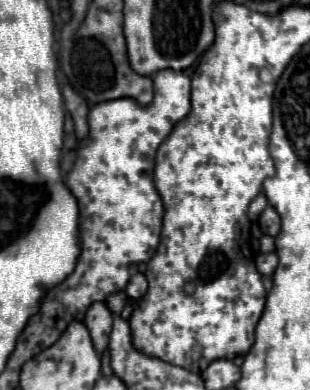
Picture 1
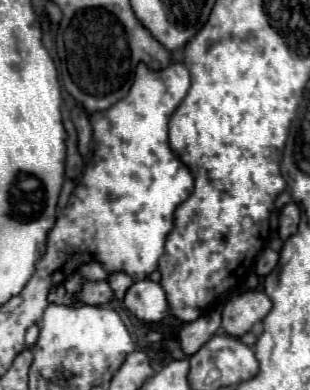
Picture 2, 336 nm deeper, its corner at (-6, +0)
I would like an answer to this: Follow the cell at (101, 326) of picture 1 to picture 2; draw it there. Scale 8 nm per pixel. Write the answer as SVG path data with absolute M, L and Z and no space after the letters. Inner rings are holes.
M84 281L80 291L74 293L72 299L88 303L88 305L102 305L112 299L112 289L108 281Z

